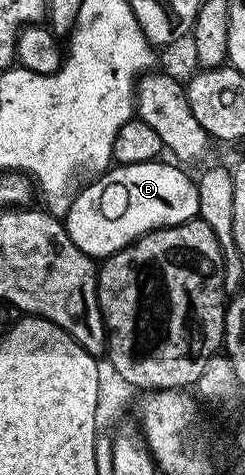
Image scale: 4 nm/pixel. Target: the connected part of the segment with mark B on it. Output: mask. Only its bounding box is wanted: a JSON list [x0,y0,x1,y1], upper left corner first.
[64,159,198,259]

